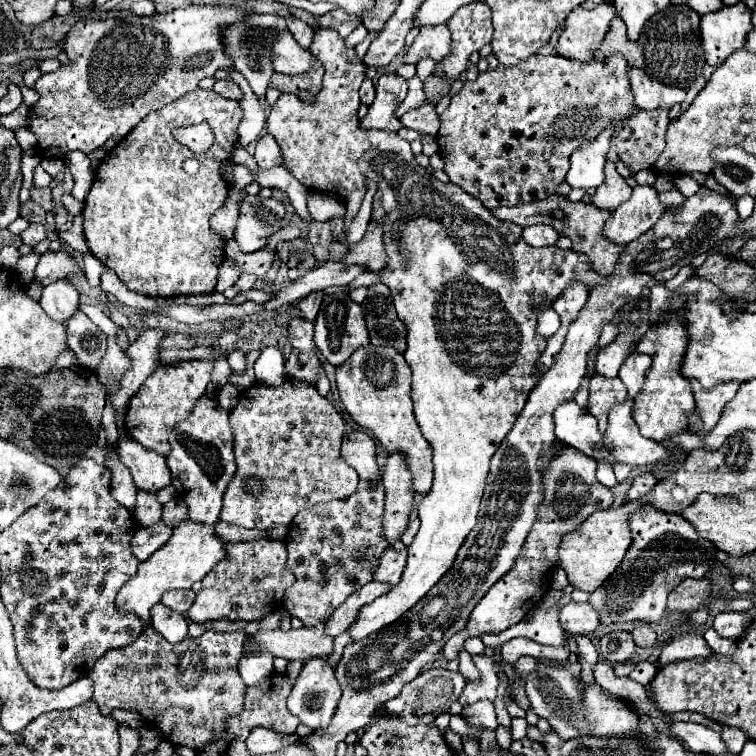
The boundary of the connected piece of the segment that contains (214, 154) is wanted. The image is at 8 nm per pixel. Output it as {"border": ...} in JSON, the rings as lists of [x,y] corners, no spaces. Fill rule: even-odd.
{"border":[[[195,89],[187,95],[183,95],[183,99],[177,99],[149,115],[145,115],[139,125],[123,139],[119,141],[107,155],[105,159],[101,161],[101,165],[97,167],[95,171],[95,181],[93,181],[93,187],[85,199],[85,237],[87,237],[87,245],[89,245],[89,251],[109,269],[113,269],[117,273],[117,277],[135,293],[141,293],[141,295],[149,295],[149,297],[177,297],[177,295],[183,295],[183,293],[211,293],[215,289],[215,283],[217,283],[217,269],[219,265],[223,263],[225,259],[225,239],[221,235],[217,235],[211,227],[209,227],[209,217],[221,209],[225,205],[225,199],[227,199],[227,193],[229,193],[229,183],[225,181],[223,177],[223,167],[231,161],[233,157],[233,151],[235,151],[235,145],[237,145],[237,127],[241,123],[241,117],[243,117],[243,109],[239,105],[239,101],[231,101],[231,99],[225,99],[221,97],[219,93],[215,93],[213,89]],[[199,123],[207,123],[213,133],[215,133],[215,141],[211,145],[211,149],[207,153],[193,153],[189,147],[181,145],[175,141],[173,137],[173,129],[175,127],[187,127],[187,125],[199,125]]]}

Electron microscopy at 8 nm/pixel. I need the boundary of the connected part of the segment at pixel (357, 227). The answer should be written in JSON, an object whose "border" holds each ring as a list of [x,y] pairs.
{"border":[[[367,183],[367,195],[363,199],[363,205],[357,213],[357,217],[353,219],[351,223],[351,229],[347,233],[347,247],[359,243],[359,239],[363,237],[367,225],[369,225],[369,219],[371,219],[371,203],[373,203],[373,193],[375,193],[375,185],[373,183]]]}

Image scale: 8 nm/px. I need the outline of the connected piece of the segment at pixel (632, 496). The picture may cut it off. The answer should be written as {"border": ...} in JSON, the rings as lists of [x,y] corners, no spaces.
{"border":[[[641,473],[637,477],[633,477],[633,483],[631,483],[631,489],[629,489],[629,495],[627,495],[627,501],[635,501],[639,497],[643,497],[651,487],[655,487],[657,479],[653,473]]]}

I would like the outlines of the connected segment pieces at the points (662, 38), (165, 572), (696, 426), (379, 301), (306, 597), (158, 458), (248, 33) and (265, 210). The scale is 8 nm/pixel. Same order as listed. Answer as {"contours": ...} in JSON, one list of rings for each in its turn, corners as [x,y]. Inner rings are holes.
{"contours":[[[[671,3],[665,11],[659,11],[655,15],[655,27],[645,25],[637,41],[627,39],[627,27],[621,17],[615,17],[611,21],[611,29],[601,45],[601,49],[595,53],[599,59],[607,59],[613,53],[619,53],[627,59],[629,65],[639,67],[647,71],[653,79],[659,79],[661,83],[689,89],[697,77],[703,75],[705,69],[705,51],[701,47],[701,31],[699,31],[701,15],[695,13],[687,3]]],[[[183,521],[173,529],[171,539],[155,553],[151,559],[143,561],[135,579],[127,583],[117,599],[115,607],[123,613],[137,615],[143,621],[143,627],[151,625],[151,607],[161,601],[163,593],[169,589],[189,589],[195,581],[201,581],[219,559],[225,555],[225,543],[215,535],[215,525],[201,525],[195,521]]],[[[691,379],[693,385],[693,395],[697,403],[697,417],[691,419],[691,429],[699,435],[707,435],[719,421],[725,405],[735,397],[739,383],[719,383],[711,389],[705,389],[699,381]]],[[[371,285],[363,301],[365,321],[369,327],[369,339],[373,345],[391,345],[399,353],[405,353],[405,325],[399,321],[391,291],[383,285]]],[[[351,431],[343,437],[341,443],[341,459],[359,473],[359,487],[357,491],[341,501],[319,503],[315,507],[303,509],[295,515],[289,525],[289,533],[285,539],[287,545],[287,569],[295,575],[295,583],[285,591],[283,607],[297,619],[303,621],[305,627],[315,627],[317,623],[325,623],[333,611],[359,587],[373,579],[375,569],[379,567],[379,557],[389,547],[387,539],[383,537],[383,483],[381,473],[377,467],[377,443],[365,431]]],[[[127,435],[117,441],[117,451],[121,455],[121,461],[131,469],[137,487],[159,491],[171,483],[171,473],[163,455],[139,447],[139,443],[135,443]]],[[[251,13],[247,15],[241,23],[231,23],[223,29],[223,45],[225,45],[225,53],[235,61],[235,69],[251,83],[255,95],[259,99],[265,99],[265,91],[269,85],[269,79],[273,75],[273,65],[271,65],[271,47],[275,43],[275,39],[287,31],[285,19],[281,15],[259,15],[259,13]]],[[[247,197],[237,229],[235,229],[235,241],[239,243],[241,251],[251,253],[261,247],[265,247],[269,235],[279,231],[283,227],[285,217],[285,203],[279,199],[261,199],[261,197]]]]}

